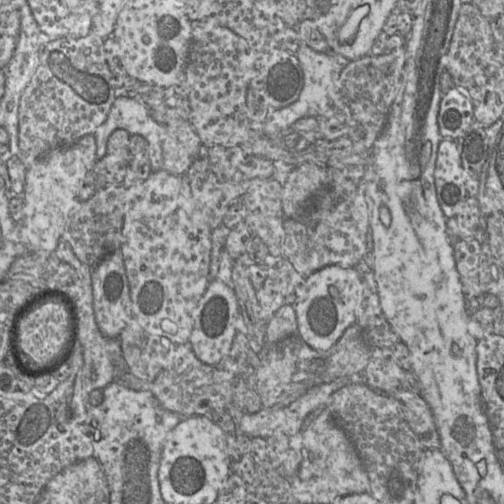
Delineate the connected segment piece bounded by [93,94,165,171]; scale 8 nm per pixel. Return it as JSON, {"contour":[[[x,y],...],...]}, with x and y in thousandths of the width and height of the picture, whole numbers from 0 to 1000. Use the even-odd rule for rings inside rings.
{"contour":[[[248,187],[230,190],[208,240],[188,258],[190,315],[212,306],[212,278],[230,256],[286,272],[302,339],[323,333],[321,280],[327,250],[308,240],[296,216],[276,196]]]}

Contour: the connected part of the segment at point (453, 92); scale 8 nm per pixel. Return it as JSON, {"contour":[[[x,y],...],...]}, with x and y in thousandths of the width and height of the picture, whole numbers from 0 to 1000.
{"contour":[[[899,173],[875,192],[867,232],[873,268],[879,276],[907,276],[940,242],[938,206],[929,188]]]}

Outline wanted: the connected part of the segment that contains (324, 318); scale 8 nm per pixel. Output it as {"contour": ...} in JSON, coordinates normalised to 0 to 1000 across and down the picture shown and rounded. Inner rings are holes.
{"contour":[[[645,524],[605,550],[603,585],[583,603],[589,629],[589,667],[633,698],[655,694],[683,657],[706,641],[716,621],[720,560],[696,528]]]}

